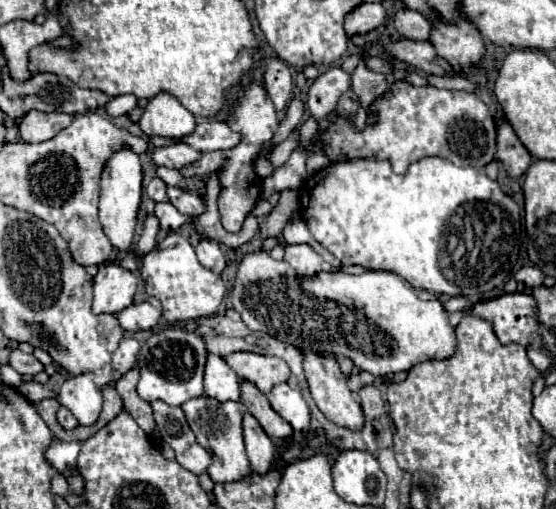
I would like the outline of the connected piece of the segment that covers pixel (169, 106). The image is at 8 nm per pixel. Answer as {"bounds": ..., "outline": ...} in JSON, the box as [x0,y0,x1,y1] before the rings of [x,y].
{"bounds":[138,92,196,138],"outline":[[[160,92],[148,100],[138,124],[146,136],[182,138],[194,130],[196,118],[172,94]]]}

